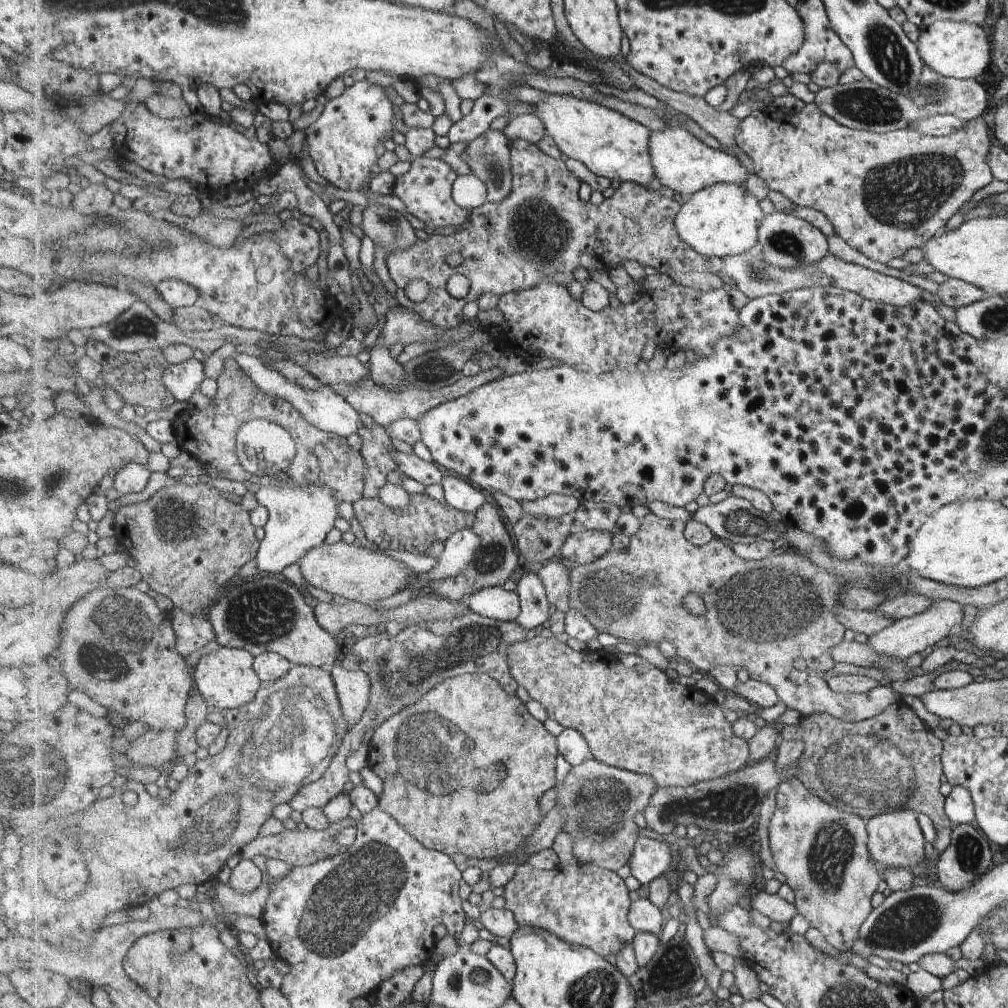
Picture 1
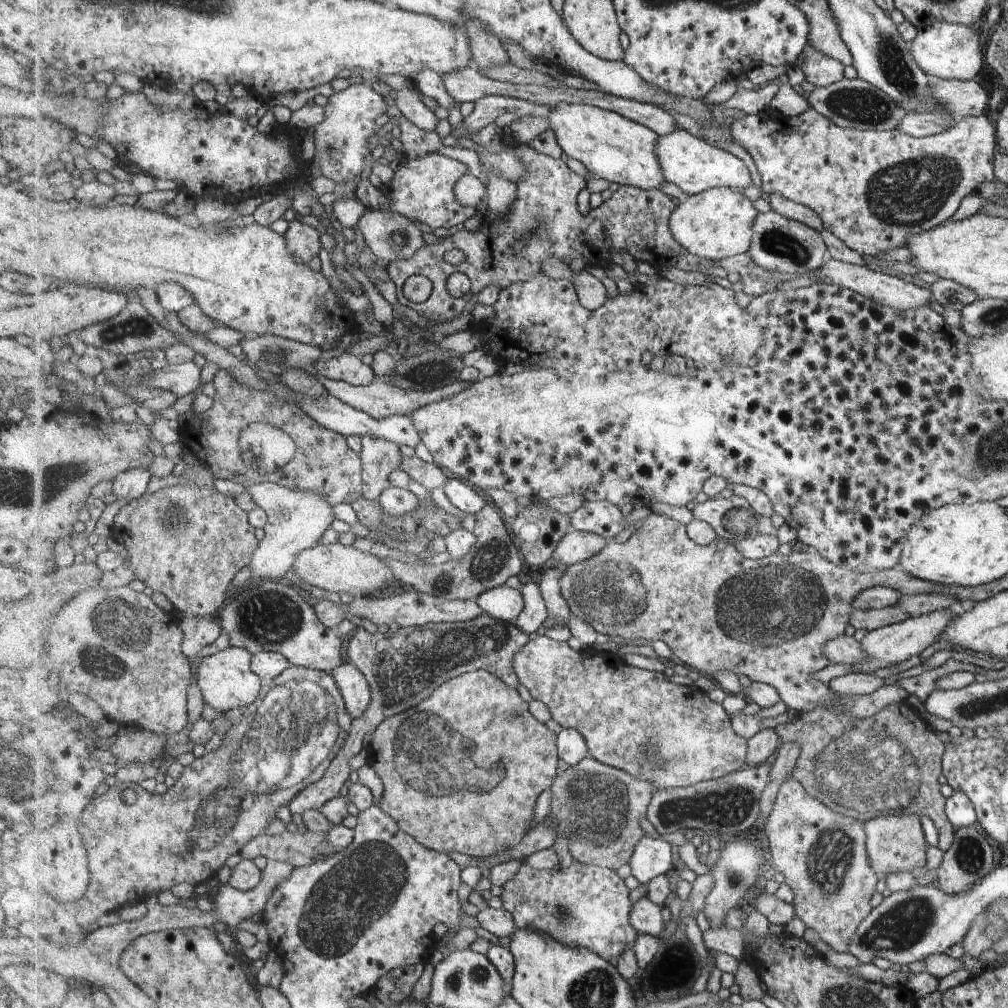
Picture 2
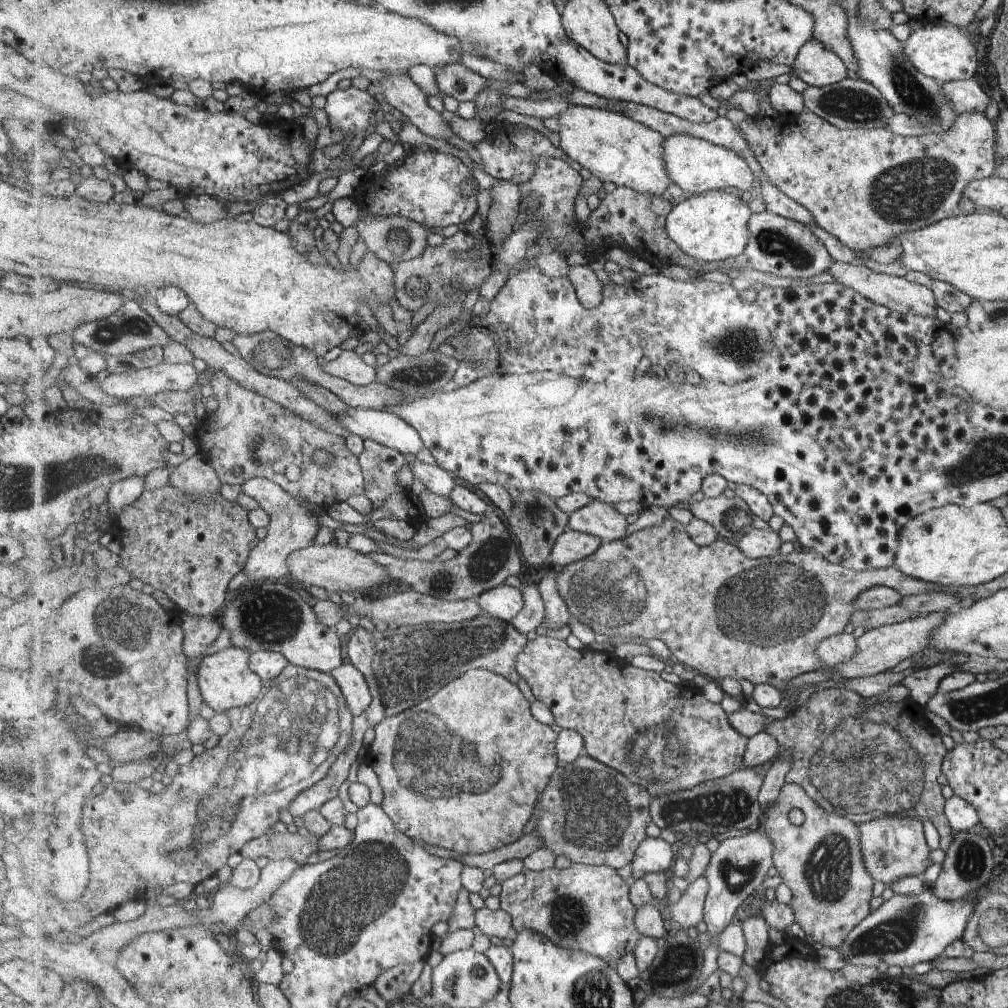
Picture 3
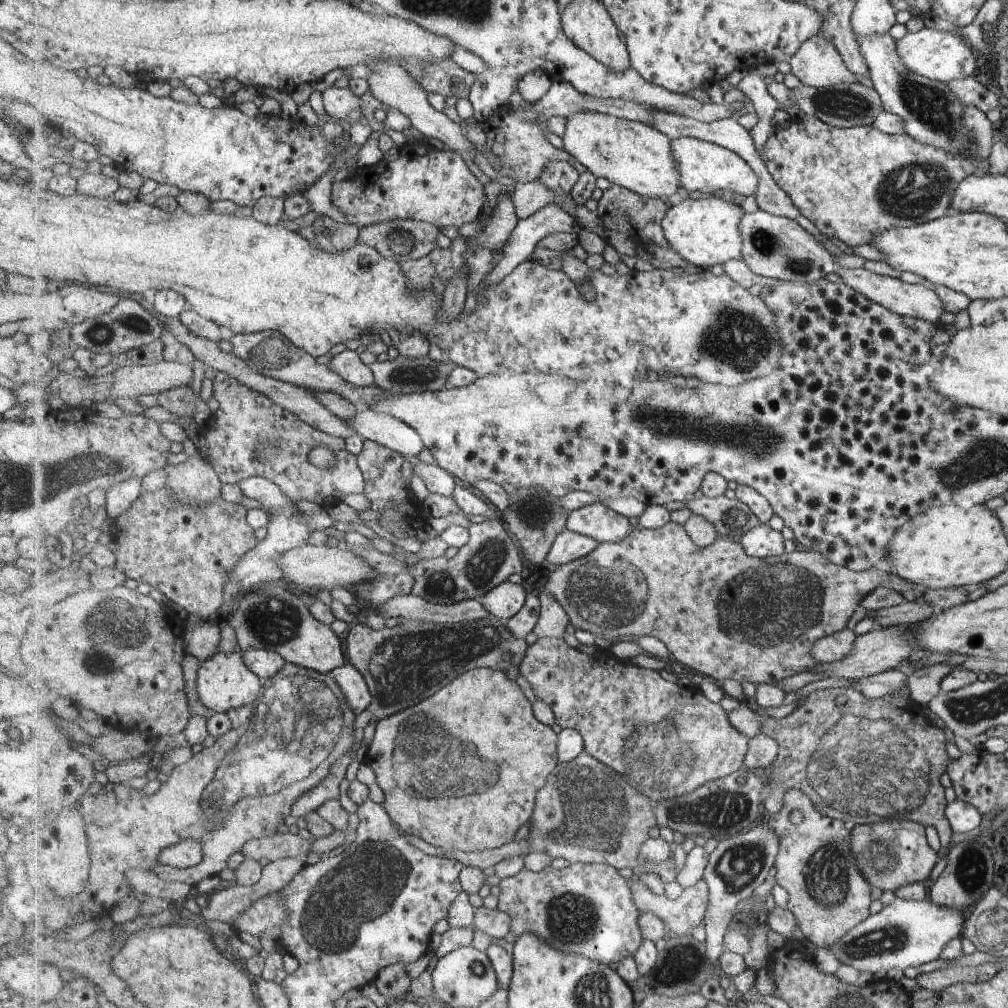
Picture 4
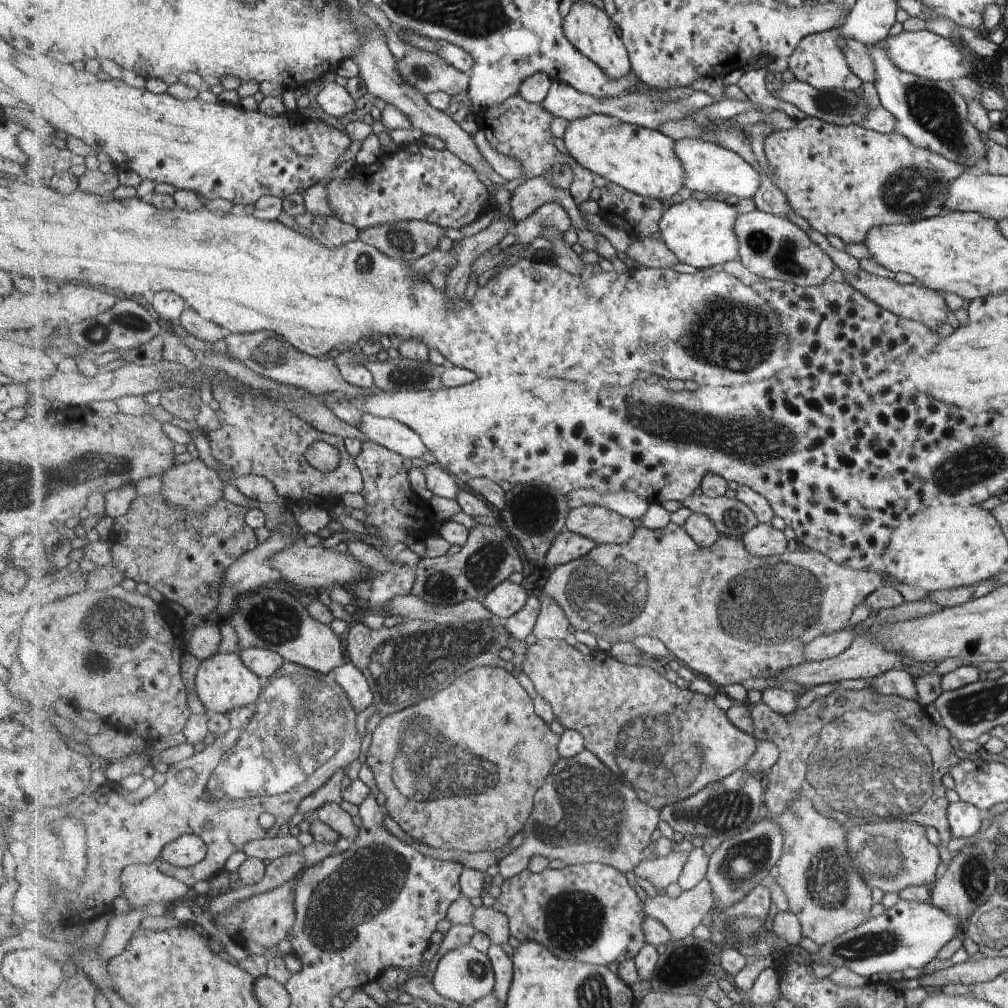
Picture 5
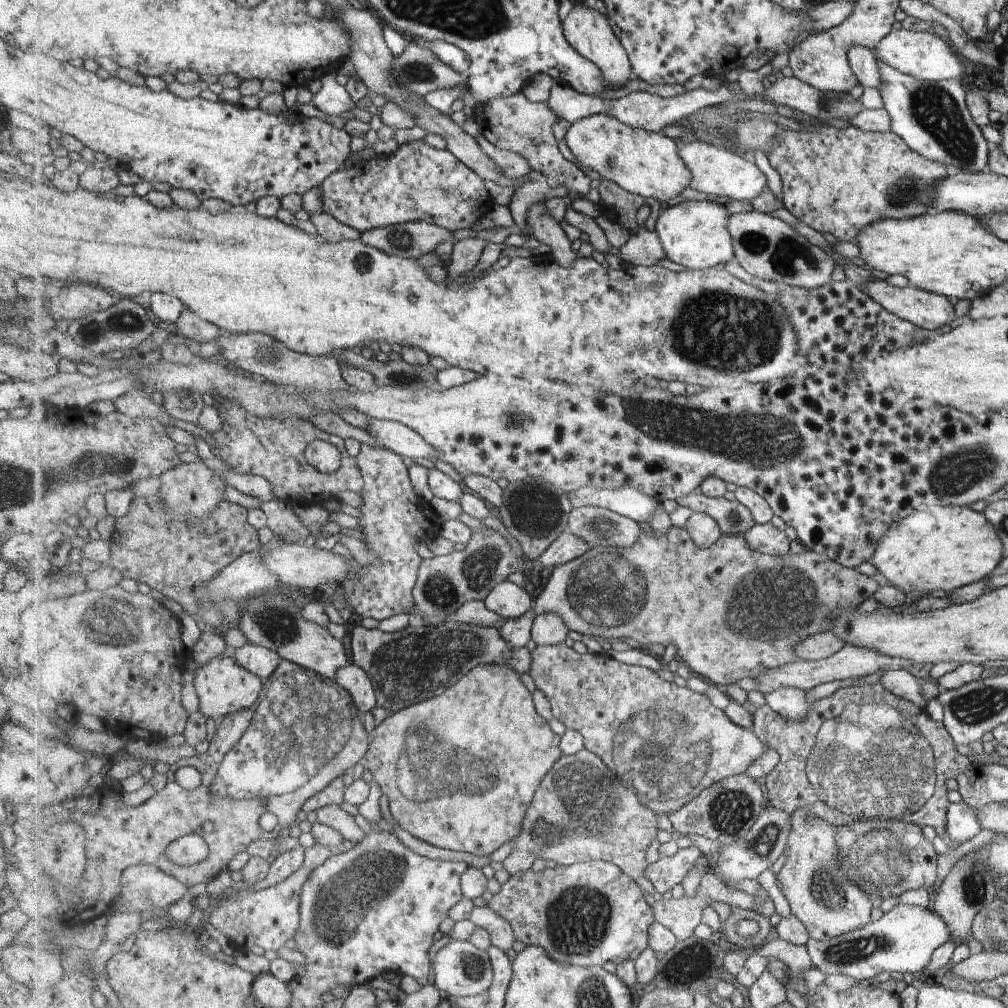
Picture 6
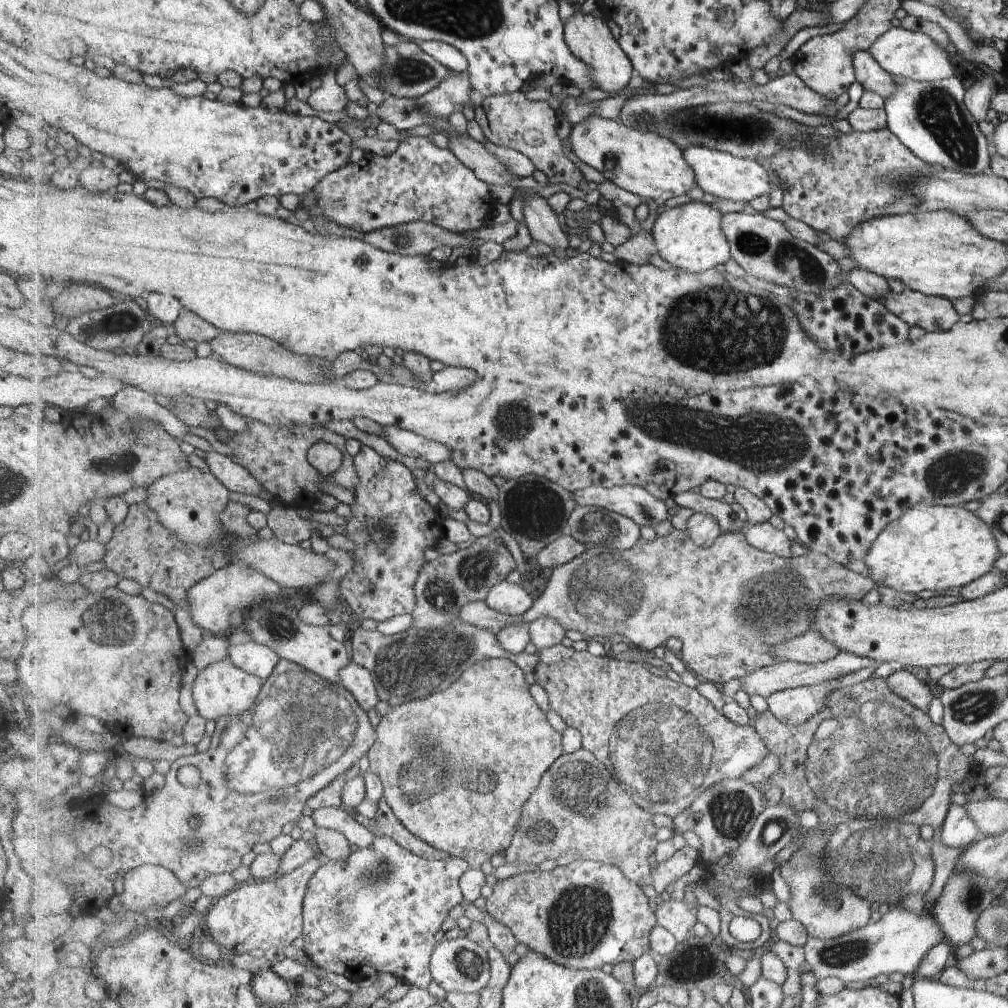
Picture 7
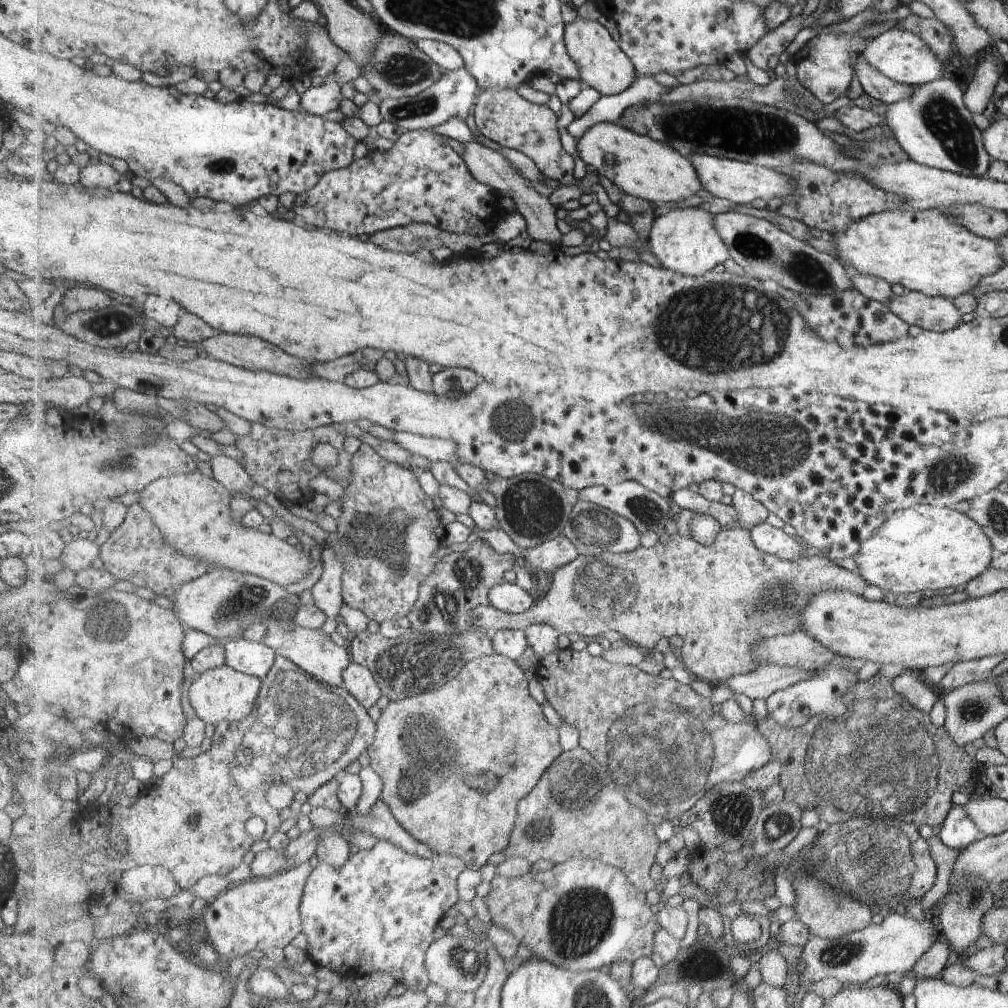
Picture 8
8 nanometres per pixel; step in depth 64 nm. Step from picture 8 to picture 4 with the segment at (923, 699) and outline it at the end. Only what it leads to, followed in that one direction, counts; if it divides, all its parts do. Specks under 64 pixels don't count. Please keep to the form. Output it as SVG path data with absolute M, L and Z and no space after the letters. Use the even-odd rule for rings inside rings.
M889 669L885 672L876 674L875 676L869 677L868 679L864 679L862 682L854 681L851 684L851 687L855 690L862 692L869 699L878 699L883 700L885 696L896 696L897 692L899 692L906 684L907 675L904 673L900 673L895 669Z

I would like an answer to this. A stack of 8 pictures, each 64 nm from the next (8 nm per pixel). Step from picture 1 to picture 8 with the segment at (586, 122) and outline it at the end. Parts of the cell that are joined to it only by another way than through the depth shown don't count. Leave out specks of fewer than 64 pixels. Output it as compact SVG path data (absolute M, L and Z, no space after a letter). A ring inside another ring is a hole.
M598 122L575 138L575 142L578 156L599 175L608 178L623 193L647 199L656 205L671 201L694 203L695 194L704 188L697 169L678 148L639 134L620 122Z

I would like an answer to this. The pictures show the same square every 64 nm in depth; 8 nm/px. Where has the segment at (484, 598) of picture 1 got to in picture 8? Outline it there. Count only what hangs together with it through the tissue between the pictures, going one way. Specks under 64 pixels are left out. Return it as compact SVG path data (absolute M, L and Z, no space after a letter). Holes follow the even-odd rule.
M505 580L490 590L490 604L506 613L527 612L535 604L533 596L527 591L519 584Z

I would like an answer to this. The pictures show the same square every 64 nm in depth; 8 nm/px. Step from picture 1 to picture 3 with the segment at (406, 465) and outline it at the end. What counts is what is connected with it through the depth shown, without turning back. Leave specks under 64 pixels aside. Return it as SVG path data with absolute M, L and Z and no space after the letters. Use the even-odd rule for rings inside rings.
M418 460L409 464L409 467L427 490L449 498L455 486L455 476L452 472L447 472L438 464L427 464Z

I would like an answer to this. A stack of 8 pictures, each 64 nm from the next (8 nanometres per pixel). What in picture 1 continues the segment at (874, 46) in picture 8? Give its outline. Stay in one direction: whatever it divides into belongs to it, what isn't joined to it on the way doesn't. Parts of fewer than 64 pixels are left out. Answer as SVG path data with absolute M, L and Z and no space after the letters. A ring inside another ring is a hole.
M937 21L920 30L916 51L921 62L937 74L956 79L974 79L989 66L989 42L982 25L967 21Z

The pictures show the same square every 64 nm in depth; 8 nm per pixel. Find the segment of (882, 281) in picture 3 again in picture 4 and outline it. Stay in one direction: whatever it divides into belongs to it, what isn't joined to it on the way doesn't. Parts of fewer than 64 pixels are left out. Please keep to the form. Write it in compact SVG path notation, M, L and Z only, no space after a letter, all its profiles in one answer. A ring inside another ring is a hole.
M837 265L835 272L841 276L845 284L864 294L870 301L876 302L898 315L915 317L935 323L939 322L939 317L944 311L939 297L933 292L933 289L930 290L923 282L905 283L900 279L870 272L866 266L850 269Z

